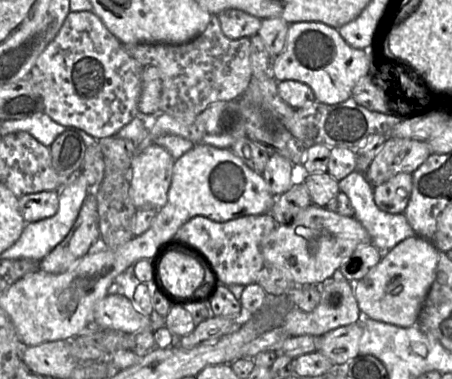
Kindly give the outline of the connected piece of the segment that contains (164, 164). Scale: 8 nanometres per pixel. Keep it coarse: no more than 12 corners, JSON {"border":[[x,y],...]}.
{"border":[[155,143],[134,156],[137,209],[167,203],[175,160]]}

